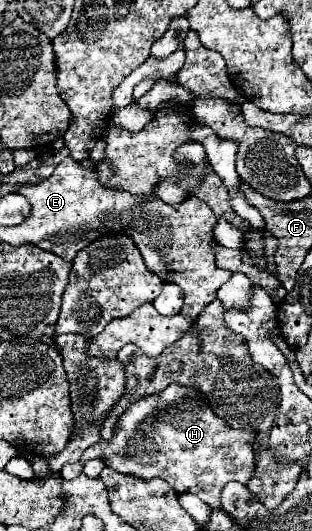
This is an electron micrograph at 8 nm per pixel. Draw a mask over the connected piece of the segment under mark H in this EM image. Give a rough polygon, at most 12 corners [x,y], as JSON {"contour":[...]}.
{"contour":[[173,382],[87,448],[121,474],[163,478],[221,508],[255,472],[235,430]]}

